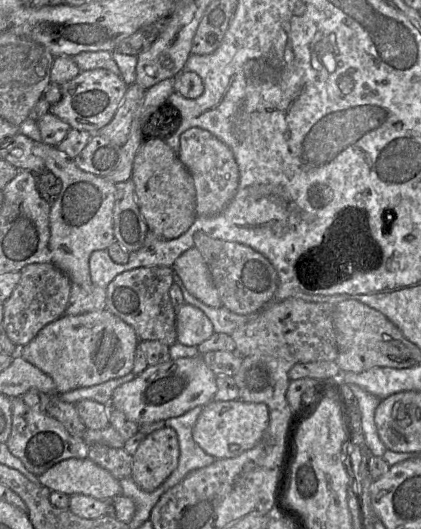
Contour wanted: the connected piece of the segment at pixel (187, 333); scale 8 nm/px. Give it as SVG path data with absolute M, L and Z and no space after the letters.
M184 303L176 314L176 332L179 343L197 347L214 334L214 328L202 310Z

